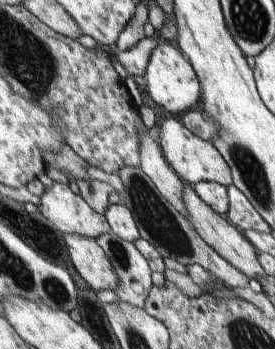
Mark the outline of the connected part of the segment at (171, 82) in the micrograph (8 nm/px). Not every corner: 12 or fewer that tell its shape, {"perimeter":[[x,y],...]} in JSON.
{"perimeter":[[177,44],[153,49],[144,78],[171,114],[198,107],[198,73]]}

